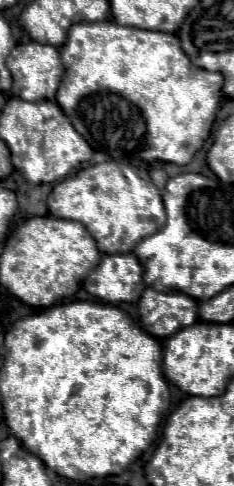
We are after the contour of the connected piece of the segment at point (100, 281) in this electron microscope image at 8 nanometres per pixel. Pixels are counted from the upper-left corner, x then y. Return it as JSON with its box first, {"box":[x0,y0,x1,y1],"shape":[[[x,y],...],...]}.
{"box":[83,252,145,304],"shape":[[[131,252],[103,256],[101,264],[85,278],[83,288],[109,304],[137,302],[145,290],[143,268]]]}

